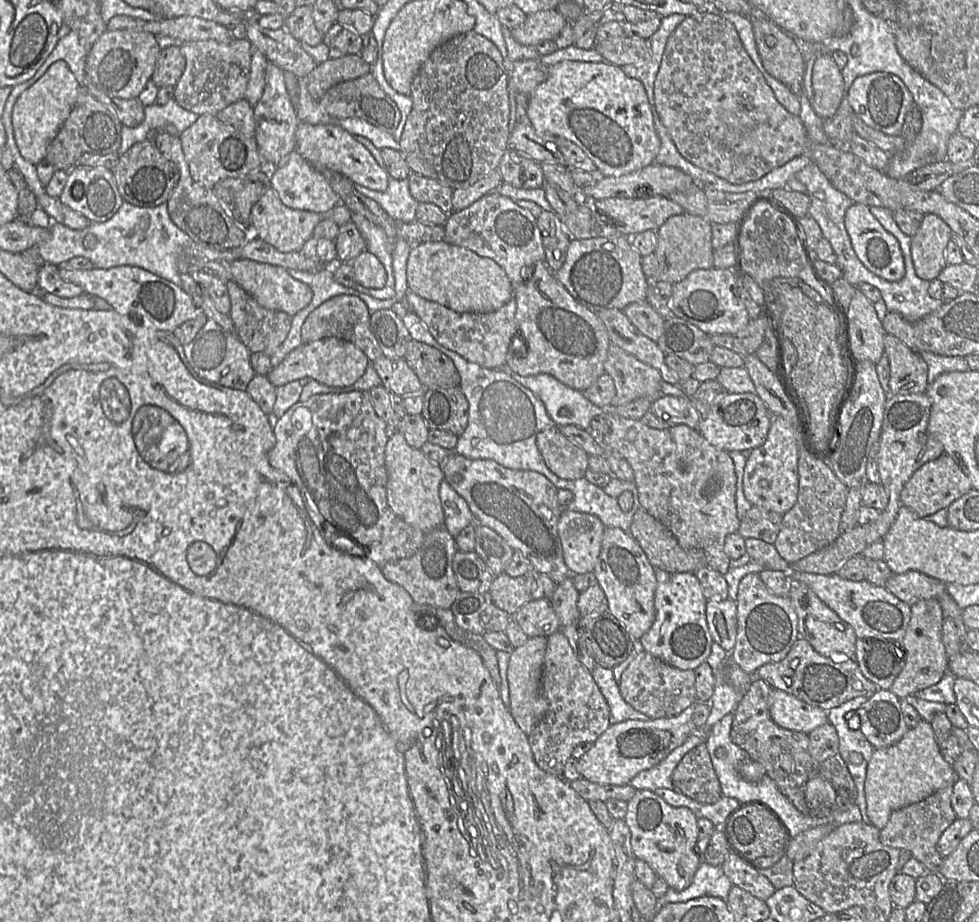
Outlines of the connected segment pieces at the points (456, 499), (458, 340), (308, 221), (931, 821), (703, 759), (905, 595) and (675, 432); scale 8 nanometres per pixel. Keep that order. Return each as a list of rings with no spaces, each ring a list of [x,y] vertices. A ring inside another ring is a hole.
[[[445,480],[440,483],[439,497],[444,514],[444,527],[456,537],[463,528],[475,521],[466,500]]]
[[[412,291],[407,292],[403,301],[409,311],[415,313],[422,320],[440,345],[482,367],[495,369],[505,366],[510,344],[511,352],[515,352],[514,348],[518,343],[519,347],[523,345],[520,340],[521,333],[519,335],[516,332],[516,302],[514,298],[500,309],[487,313],[458,313],[437,302],[426,300]]]
[[[269,187],[252,207],[250,236],[260,238],[283,253],[297,252],[313,236],[315,226],[322,220],[332,220],[342,226],[351,220],[351,212],[342,203],[324,213],[291,209],[285,206],[276,191]]]
[[[948,785],[924,800],[893,811],[885,827],[880,830],[880,842],[885,846],[910,852],[913,858],[924,865],[927,872],[938,874],[944,858],[937,851],[937,842],[957,818],[951,805],[952,788]]]
[[[705,743],[682,758],[672,773],[672,783],[674,790],[701,804],[714,804],[723,796]]]
[[[918,571],[893,574],[884,586],[890,593],[909,606],[919,600],[938,599],[947,591],[946,584]]]
[[[611,414],[610,424],[603,445],[618,452],[631,466],[640,508],[666,526],[682,548],[702,549],[706,555],[706,567],[724,575],[731,561],[724,552],[724,541],[727,535],[738,531],[741,521],[735,501],[737,477],[728,452],[714,447],[696,429],[685,425],[654,429],[640,420]]]

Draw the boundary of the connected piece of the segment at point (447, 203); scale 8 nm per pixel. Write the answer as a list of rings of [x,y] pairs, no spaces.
[[[410,173],[407,180],[410,194],[416,201],[419,203],[433,203],[446,214],[453,212],[453,189],[442,185],[436,180],[424,177],[416,173]]]

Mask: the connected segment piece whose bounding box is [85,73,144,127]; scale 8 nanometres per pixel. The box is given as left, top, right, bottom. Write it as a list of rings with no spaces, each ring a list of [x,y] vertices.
[[[85,73],[85,85],[89,88],[91,94],[101,103],[106,105],[109,109],[112,109],[118,119],[121,121],[123,126],[128,127],[137,127],[141,124],[141,122],[144,119],[144,106],[142,103],[138,100],[138,98],[132,98],[132,99],[122,99],[117,97],[112,97],[104,93],[103,91],[97,89],[90,80],[86,77]]]

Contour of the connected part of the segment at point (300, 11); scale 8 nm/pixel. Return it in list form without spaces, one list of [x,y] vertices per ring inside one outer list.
[[[311,4],[298,5],[286,17],[284,28],[298,41],[310,46],[322,43],[323,35],[315,26]]]

